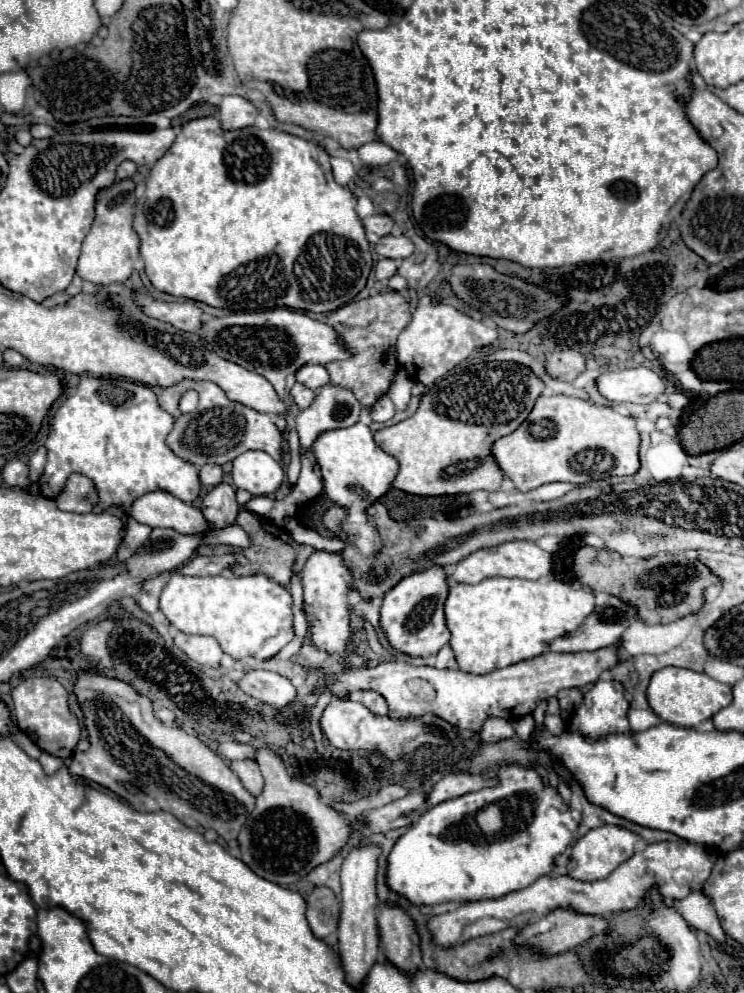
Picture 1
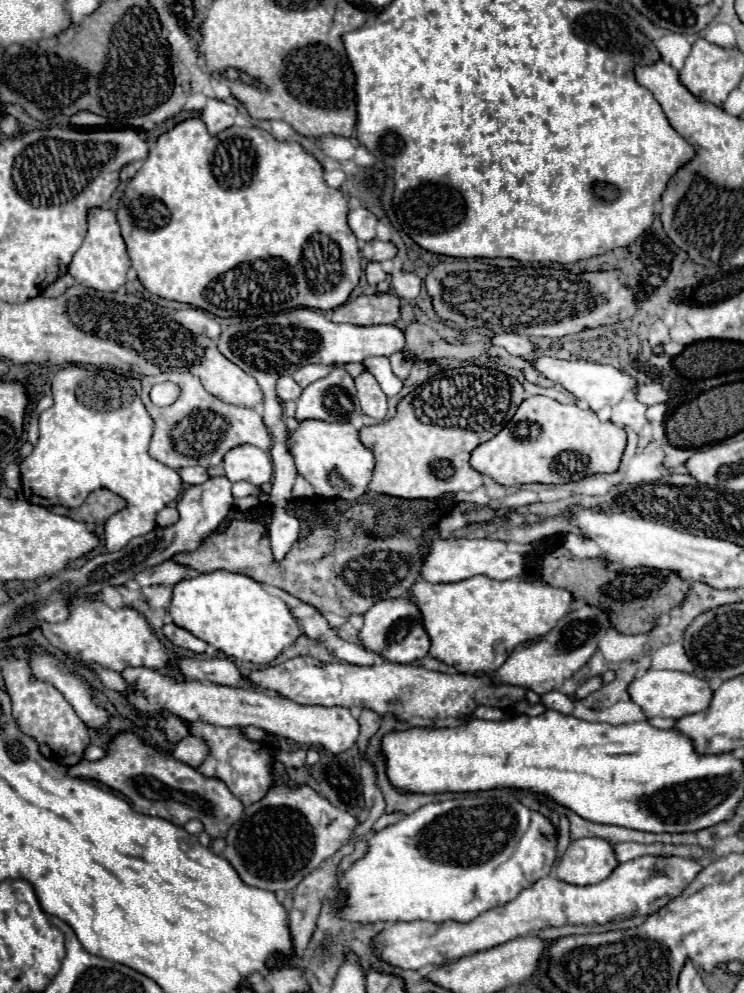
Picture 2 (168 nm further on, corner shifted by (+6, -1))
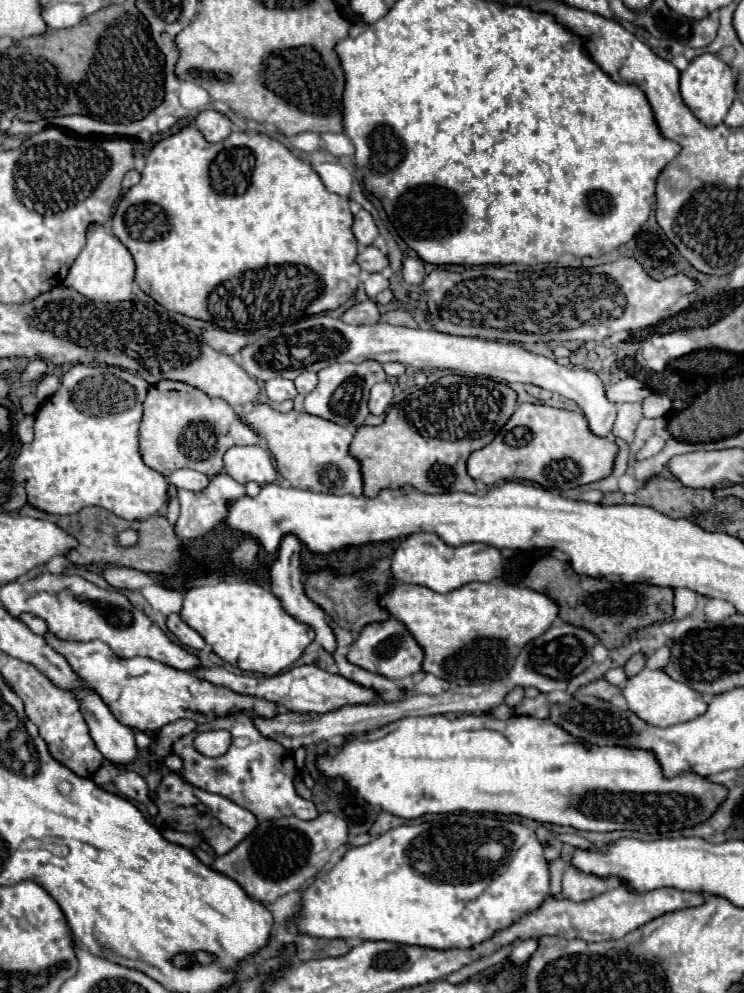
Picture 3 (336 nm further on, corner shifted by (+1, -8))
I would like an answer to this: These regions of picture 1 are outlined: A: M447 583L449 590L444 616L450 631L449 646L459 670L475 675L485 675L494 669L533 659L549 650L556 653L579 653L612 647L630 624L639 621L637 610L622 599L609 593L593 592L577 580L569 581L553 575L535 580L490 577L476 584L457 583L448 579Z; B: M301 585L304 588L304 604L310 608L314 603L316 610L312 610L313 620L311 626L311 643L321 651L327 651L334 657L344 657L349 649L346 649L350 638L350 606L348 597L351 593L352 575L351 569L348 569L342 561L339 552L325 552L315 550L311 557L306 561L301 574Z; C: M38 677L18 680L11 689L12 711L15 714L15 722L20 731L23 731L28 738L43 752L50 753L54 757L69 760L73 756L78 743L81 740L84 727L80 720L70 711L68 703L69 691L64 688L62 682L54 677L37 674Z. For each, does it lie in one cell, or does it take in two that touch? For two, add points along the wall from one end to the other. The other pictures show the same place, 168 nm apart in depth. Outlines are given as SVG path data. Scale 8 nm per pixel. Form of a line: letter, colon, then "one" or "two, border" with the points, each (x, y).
A: two, border (594, 592), (593, 609), (579, 625), (571, 631), (558, 636), (548, 646), (549, 649)
B: one
C: one

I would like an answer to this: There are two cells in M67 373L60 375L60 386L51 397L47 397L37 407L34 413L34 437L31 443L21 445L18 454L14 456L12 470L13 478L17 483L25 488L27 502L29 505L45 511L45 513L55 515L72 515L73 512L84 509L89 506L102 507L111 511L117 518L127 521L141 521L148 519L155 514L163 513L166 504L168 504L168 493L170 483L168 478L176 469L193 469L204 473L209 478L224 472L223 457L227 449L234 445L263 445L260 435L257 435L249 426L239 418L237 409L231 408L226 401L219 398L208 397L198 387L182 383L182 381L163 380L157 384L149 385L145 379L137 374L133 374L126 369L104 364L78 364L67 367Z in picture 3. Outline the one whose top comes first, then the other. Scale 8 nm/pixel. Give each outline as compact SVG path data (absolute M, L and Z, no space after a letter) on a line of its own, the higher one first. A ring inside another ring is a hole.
M78 364L67 367L65 371L67 371L65 375L60 375L61 384L59 389L57 389L51 397L47 397L45 401L38 405L37 411L34 413L33 441L21 445L21 449L19 449L18 454L14 456L11 466L13 470L12 474L14 474L13 478L25 488L28 504L35 507L35 509L45 511L45 513L64 516L72 515L73 512L84 509L85 507L97 506L111 511L117 518L127 521L141 521L155 514L163 513L166 504L168 504L167 490L169 489L170 483L168 483L168 478L164 475L145 466L139 452L138 443L138 430L143 415L143 400L147 396L150 386L149 383L141 378L141 376L133 374L126 369L104 364Z
M163 380L150 385L143 400L138 443L145 466L166 478L182 468L213 478L224 472L223 457L227 449L234 445L263 445L263 440L245 426L237 409L231 408L223 399L208 397L198 387L182 381Z

